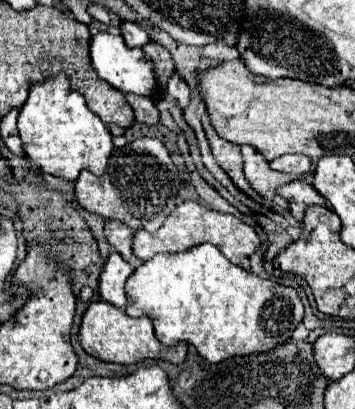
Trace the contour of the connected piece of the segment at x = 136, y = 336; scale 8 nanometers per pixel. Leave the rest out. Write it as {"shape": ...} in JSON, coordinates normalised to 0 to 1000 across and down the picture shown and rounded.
{"shape":[[[254,738],[225,787],[220,831],[254,870],[293,885],[327,885],[327,890],[383,890],[400,880],[468,880],[485,890],[507,890],[530,861],[524,841],[501,841],[485,851],[456,846],[456,836],[434,822],[428,787],[411,773],[366,778],[355,773],[349,758],[304,738]]]}

